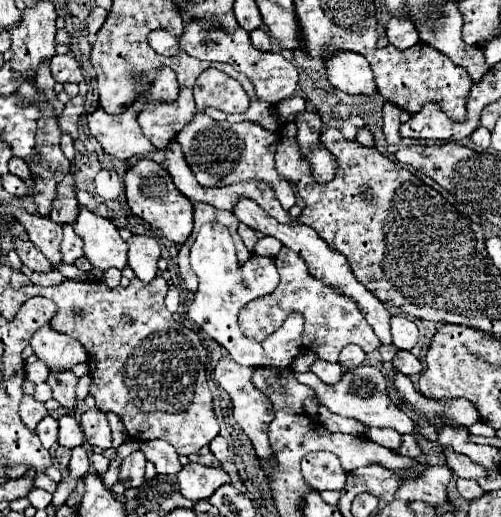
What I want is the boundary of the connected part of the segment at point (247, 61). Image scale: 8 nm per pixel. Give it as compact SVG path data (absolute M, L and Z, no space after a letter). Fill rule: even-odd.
M193 20L185 28L185 32L183 32L183 36L177 44L181 46L181 50L187 50L187 54L191 54L197 60L211 60L211 62L231 64L237 72L245 74L253 82L257 98L267 102L267 104L277 104L285 98L291 98L291 94L297 87L299 75L293 64L281 54L261 52L261 50L253 48L253 44L249 40L249 32L245 32L243 28L237 28L237 32L227 34L227 32L219 30L217 26L213 26L213 24L203 24L199 20Z

